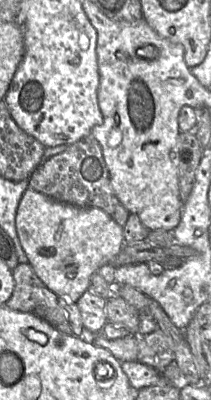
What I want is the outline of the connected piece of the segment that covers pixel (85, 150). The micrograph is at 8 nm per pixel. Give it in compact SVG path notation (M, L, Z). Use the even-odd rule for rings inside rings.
M92 135L68 145L64 152L43 160L28 178L28 189L36 190L62 203L102 209L122 227L130 216L130 212L113 190L102 147Z

